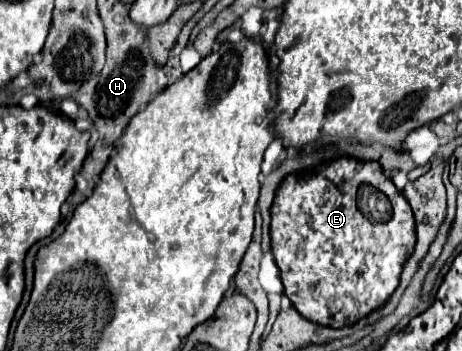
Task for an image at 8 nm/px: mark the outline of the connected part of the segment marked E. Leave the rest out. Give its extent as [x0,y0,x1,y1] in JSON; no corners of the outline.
[270,158,416,328]

